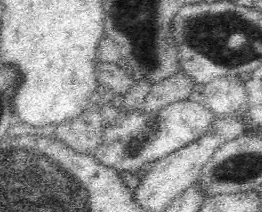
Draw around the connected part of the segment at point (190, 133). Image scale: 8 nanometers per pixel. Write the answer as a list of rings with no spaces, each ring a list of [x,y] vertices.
[[[198,97],[184,98],[150,116],[141,114],[138,109],[134,114],[122,114],[121,108],[119,113],[118,120],[112,126],[104,125],[102,144],[94,156],[98,163],[119,173],[139,174],[146,163],[152,164],[197,141],[214,124],[214,115]]]

